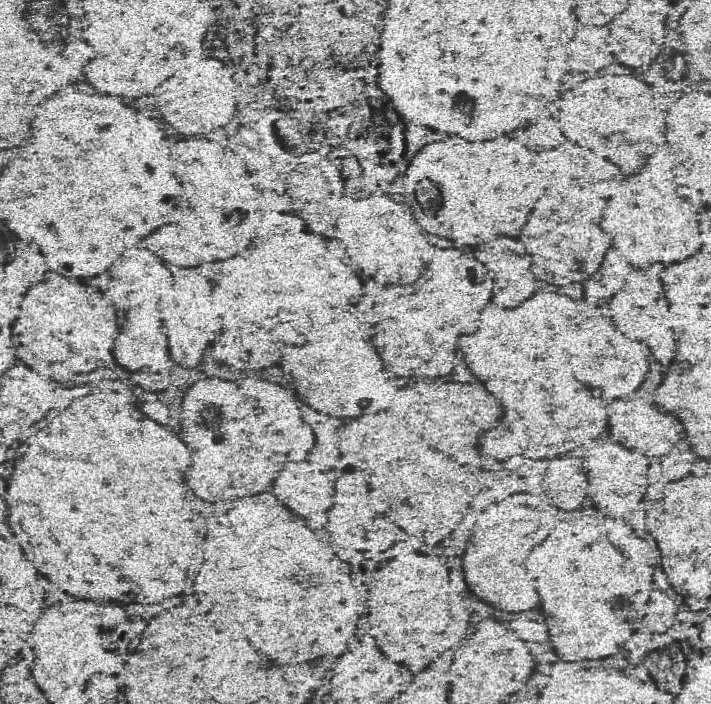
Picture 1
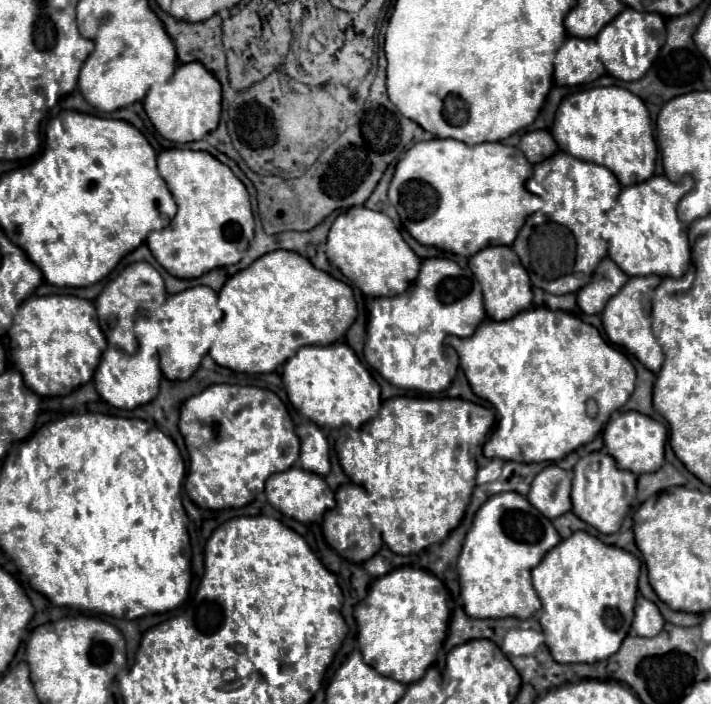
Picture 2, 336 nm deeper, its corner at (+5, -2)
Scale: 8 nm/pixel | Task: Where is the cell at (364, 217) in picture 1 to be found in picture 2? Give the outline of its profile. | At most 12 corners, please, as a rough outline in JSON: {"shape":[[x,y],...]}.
{"shape":[[336,217],[326,257],[368,297],[402,295],[420,271],[392,219]]}

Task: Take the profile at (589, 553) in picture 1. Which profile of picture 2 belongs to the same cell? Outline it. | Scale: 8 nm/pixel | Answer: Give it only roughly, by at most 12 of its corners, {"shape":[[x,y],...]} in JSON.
{"shape":[[576,531],[532,569],[558,663],[630,633],[640,561]]}

